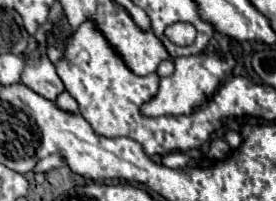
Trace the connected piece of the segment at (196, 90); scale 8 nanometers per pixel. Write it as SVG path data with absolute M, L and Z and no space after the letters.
M192 55L192 57L178 57L174 59L176 63L176 71L170 75L170 77L164 77L160 79L160 87L158 87L158 93L142 103L142 115L146 117L160 117L160 115L190 115L194 113L196 109L200 109L202 103L206 103L206 97L210 97L218 83L222 81L222 77L226 73L232 71L234 67L234 59L232 55L224 55L224 57L218 57L218 55Z

